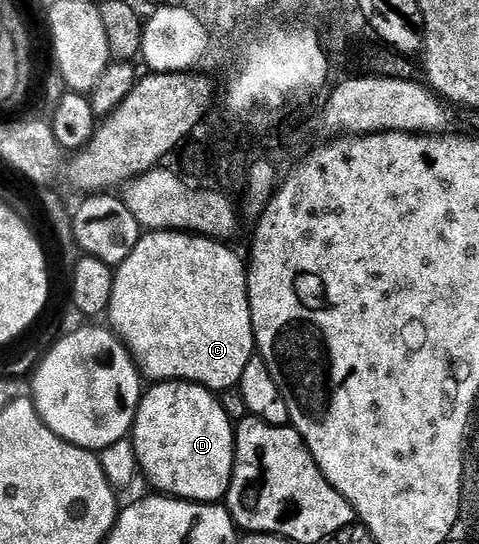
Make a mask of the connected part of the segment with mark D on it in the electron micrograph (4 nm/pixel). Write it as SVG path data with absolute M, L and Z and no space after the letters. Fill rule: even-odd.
M158 382L145 389L141 404L138 405L138 413L134 419L132 429L132 447L137 467L144 475L150 479L151 489L165 494L171 498L180 500L193 500L200 504L213 504L221 501L227 490L230 488L230 479L234 473L234 433L236 431L235 421L230 421L230 416L226 413L226 408L221 404L219 397L211 392L209 388L203 388L201 384L192 384L189 382Z

